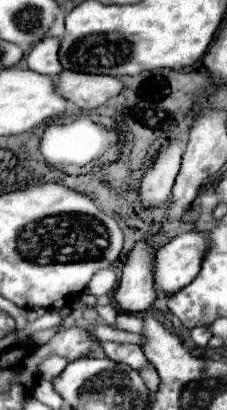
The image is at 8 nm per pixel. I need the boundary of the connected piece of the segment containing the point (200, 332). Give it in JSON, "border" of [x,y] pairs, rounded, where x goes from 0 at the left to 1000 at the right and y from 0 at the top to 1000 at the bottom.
{"border":[[[850,800],[841,805],[841,824],[850,824],[850,834],[877,844],[877,849],[903,849],[912,844],[912,834],[930,829],[930,805],[921,800]]]}

